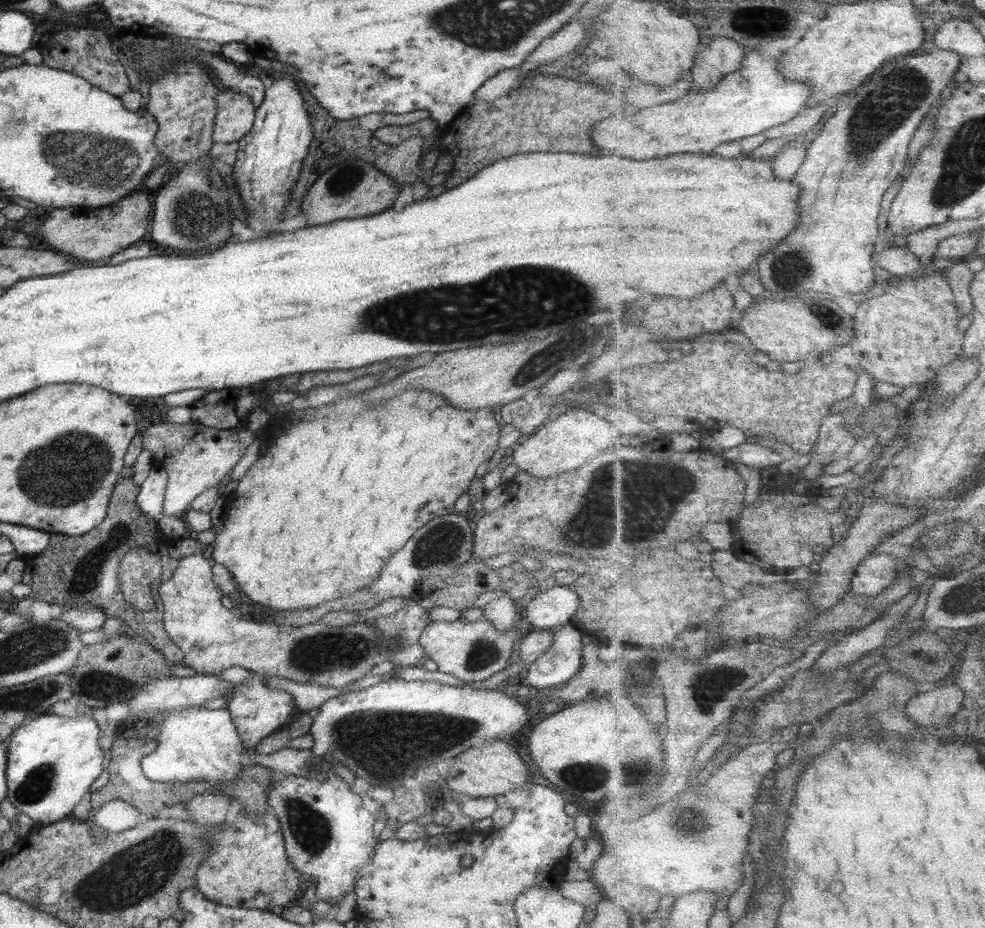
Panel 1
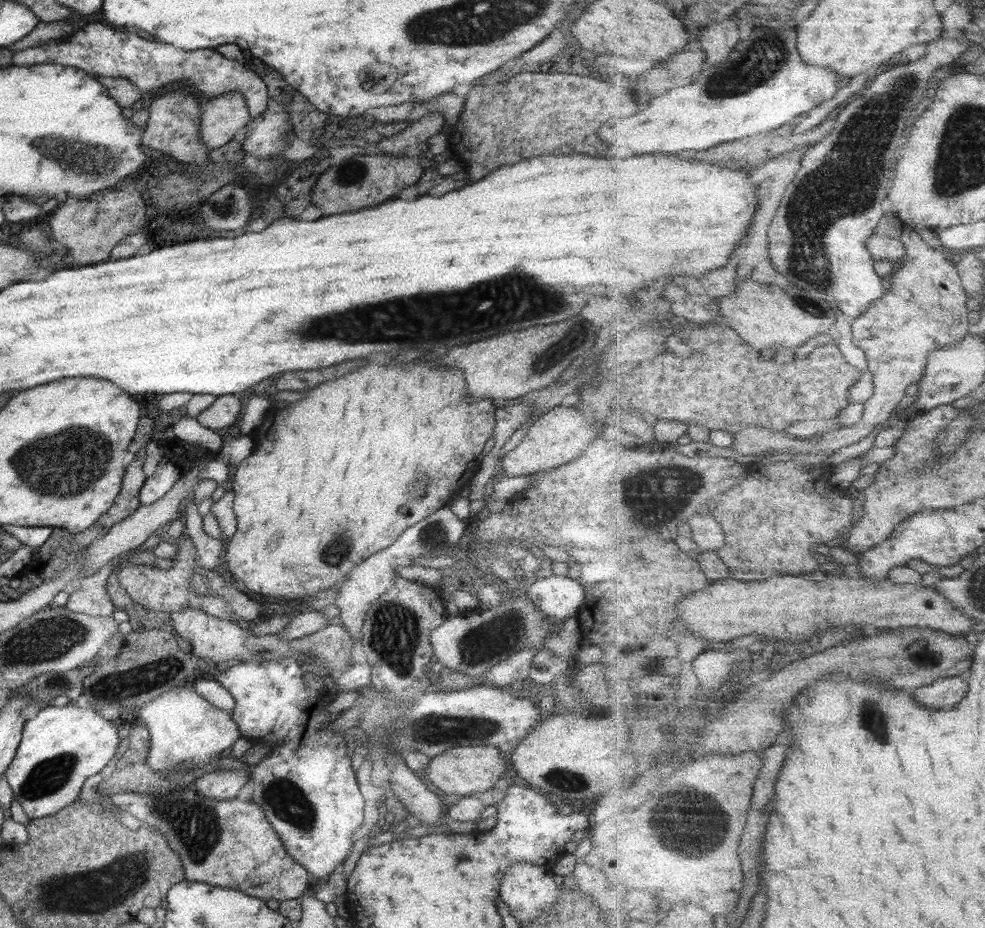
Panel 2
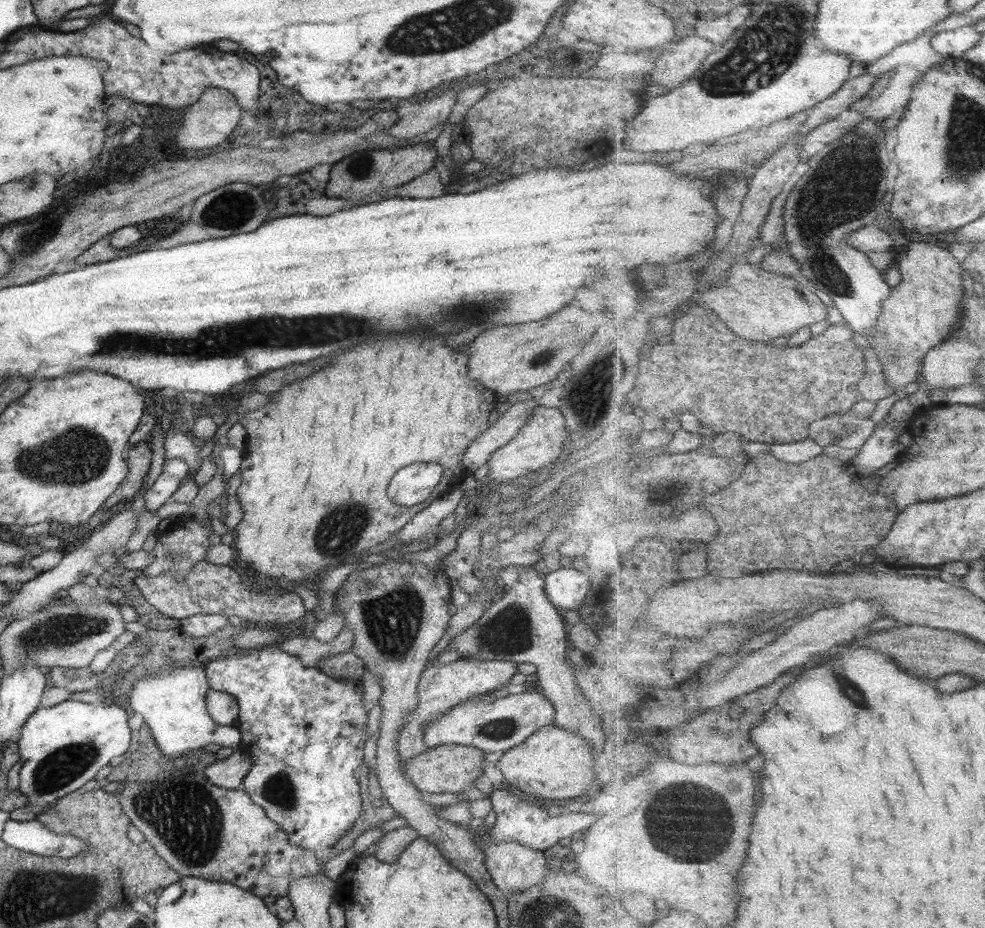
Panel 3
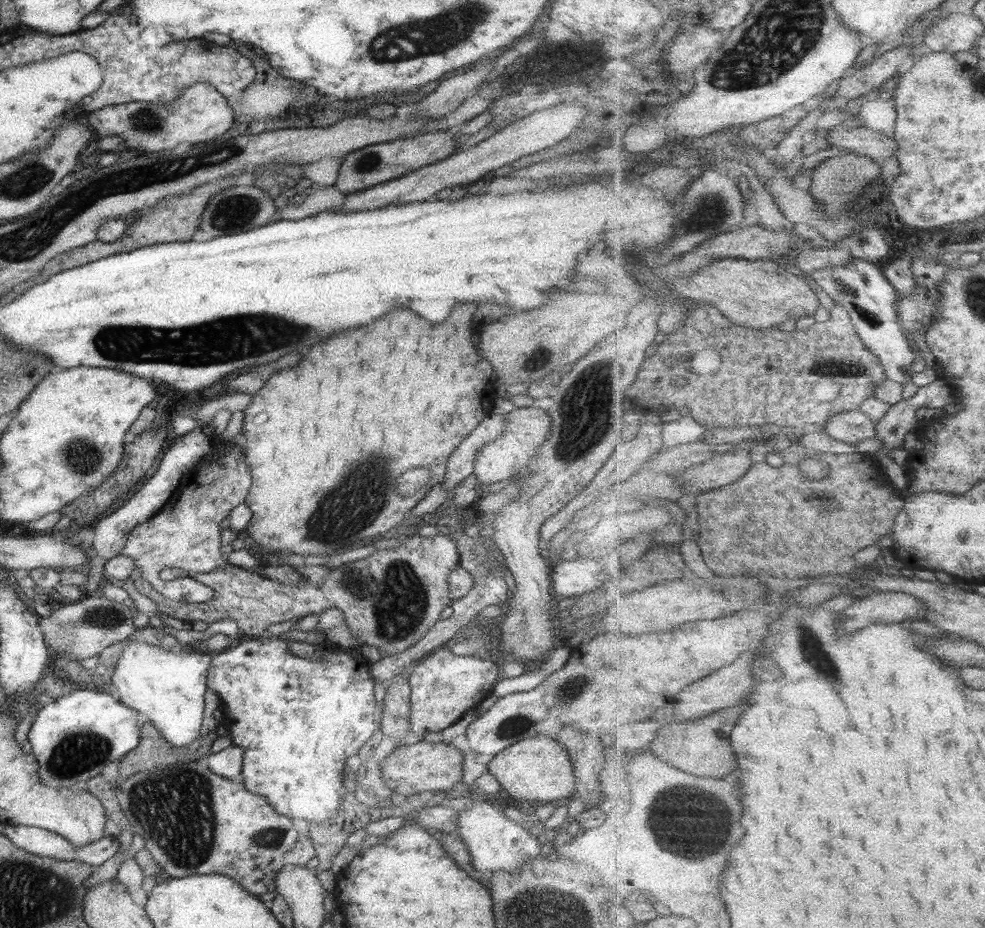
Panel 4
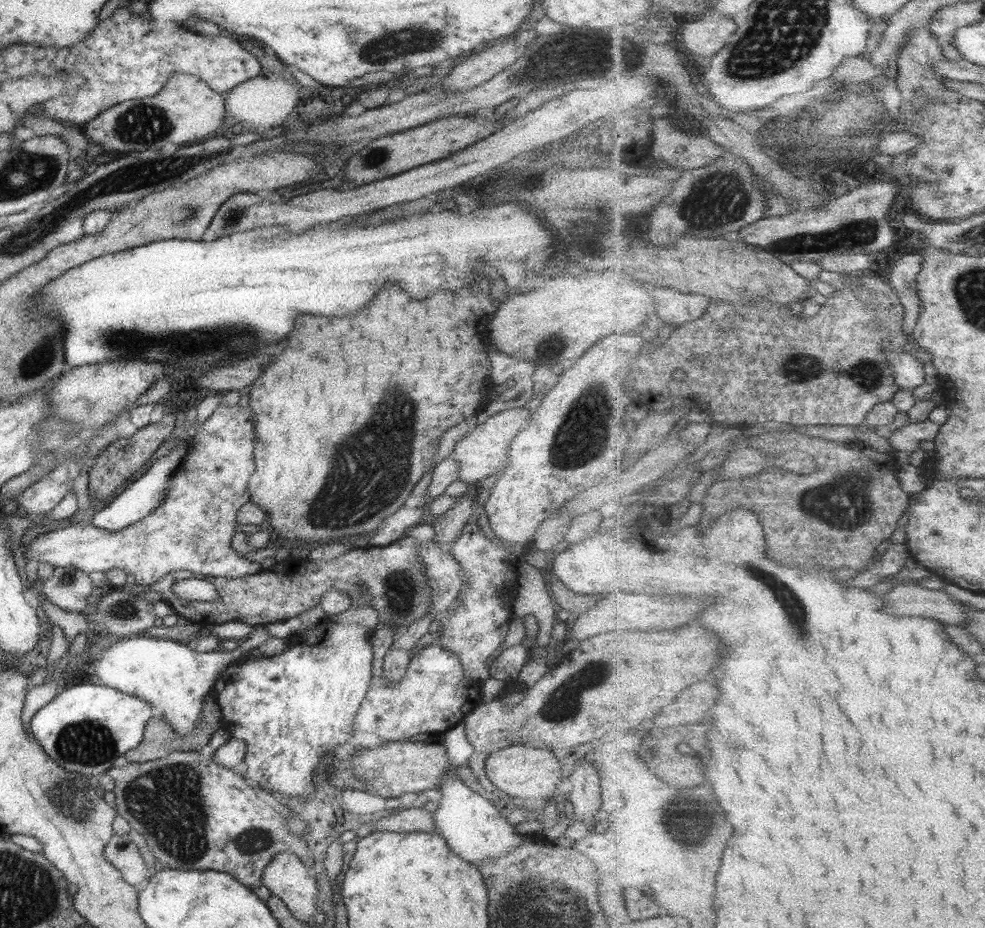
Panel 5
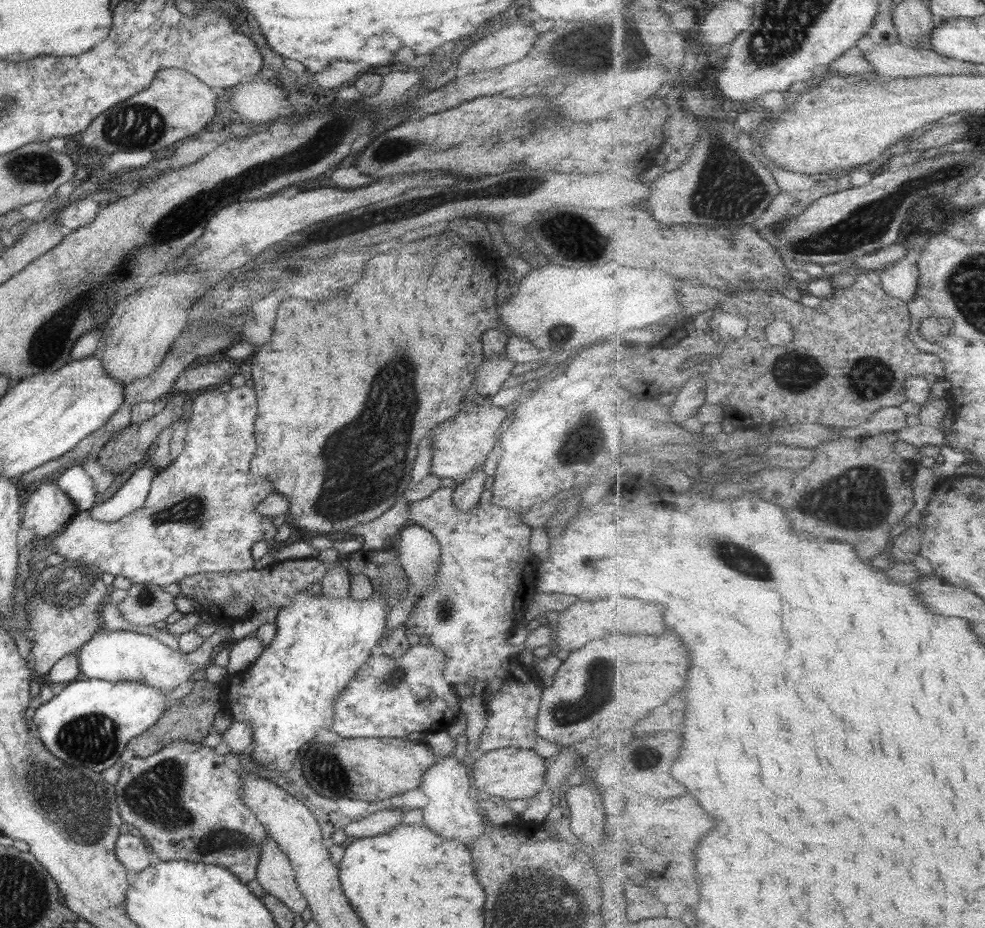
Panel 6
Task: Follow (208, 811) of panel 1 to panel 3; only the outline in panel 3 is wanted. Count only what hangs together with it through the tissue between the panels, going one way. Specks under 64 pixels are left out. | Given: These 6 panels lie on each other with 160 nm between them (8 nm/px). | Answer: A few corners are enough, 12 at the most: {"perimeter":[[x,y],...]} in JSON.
{"perimeter":[[237,748],[201,773],[209,784],[236,790],[249,772],[249,754]]}

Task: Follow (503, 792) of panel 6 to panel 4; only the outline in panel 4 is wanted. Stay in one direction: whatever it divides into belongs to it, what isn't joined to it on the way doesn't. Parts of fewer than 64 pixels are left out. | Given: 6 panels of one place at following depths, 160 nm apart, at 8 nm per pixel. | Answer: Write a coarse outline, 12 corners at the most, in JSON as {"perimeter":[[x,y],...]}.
{"perimeter":[[533,735],[486,768],[524,803],[578,788],[565,747]]}

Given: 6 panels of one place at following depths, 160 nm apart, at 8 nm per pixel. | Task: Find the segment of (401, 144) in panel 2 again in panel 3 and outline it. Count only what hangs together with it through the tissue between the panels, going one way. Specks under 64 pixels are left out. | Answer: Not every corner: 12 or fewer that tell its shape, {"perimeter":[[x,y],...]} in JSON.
{"perimeter":[[456,92],[431,97],[387,134],[414,138],[444,124]]}

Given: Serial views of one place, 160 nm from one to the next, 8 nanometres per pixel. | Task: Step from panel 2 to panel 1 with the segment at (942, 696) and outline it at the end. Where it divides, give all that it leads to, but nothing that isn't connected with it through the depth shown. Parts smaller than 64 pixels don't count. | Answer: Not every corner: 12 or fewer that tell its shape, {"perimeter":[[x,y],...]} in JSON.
{"perimeter":[[951,680],[911,698],[905,715],[945,729],[962,709],[965,691]]}

